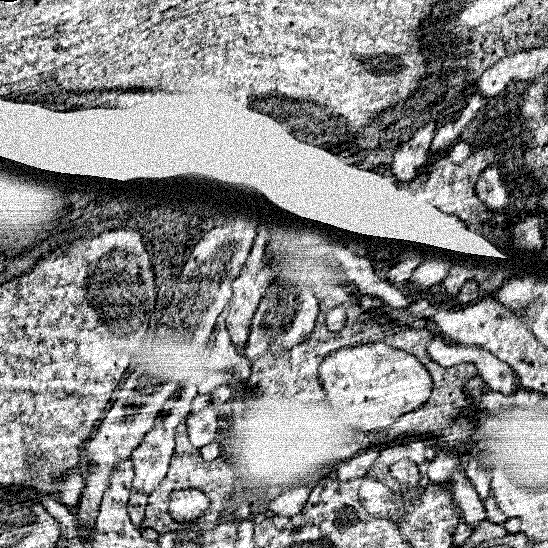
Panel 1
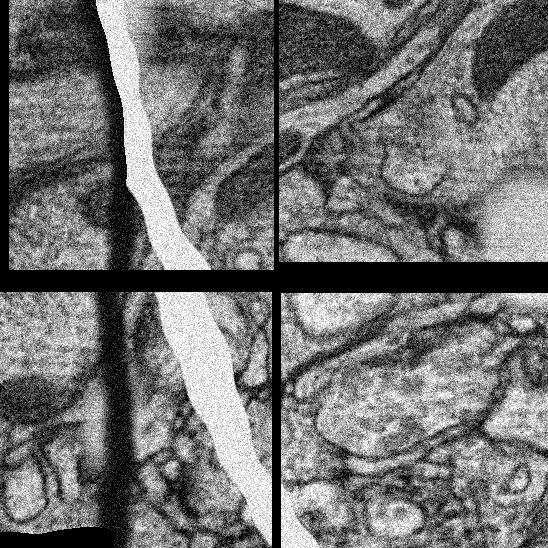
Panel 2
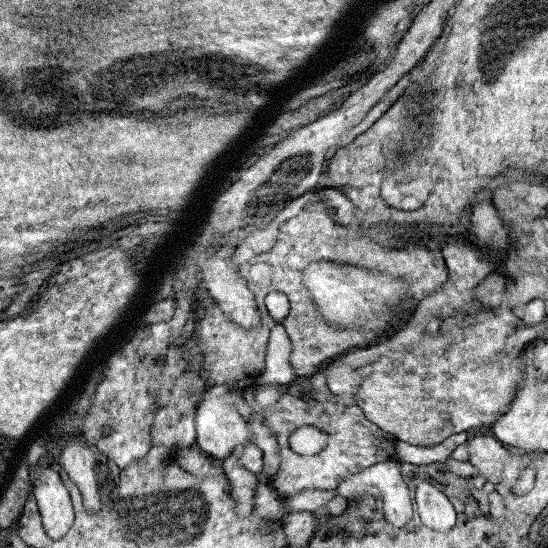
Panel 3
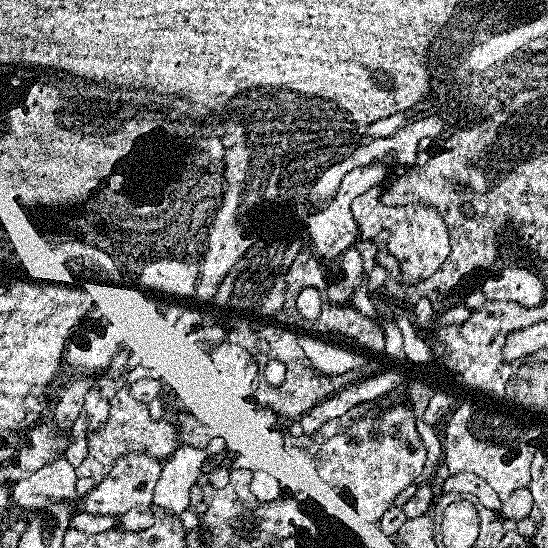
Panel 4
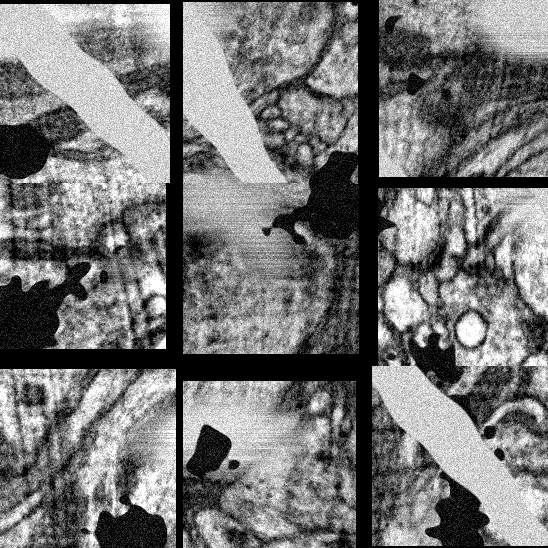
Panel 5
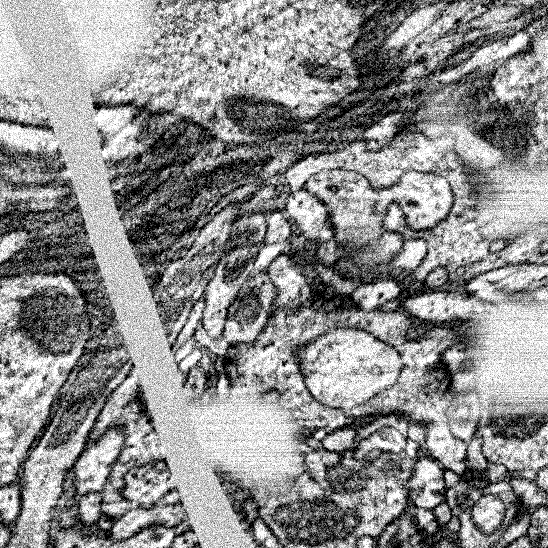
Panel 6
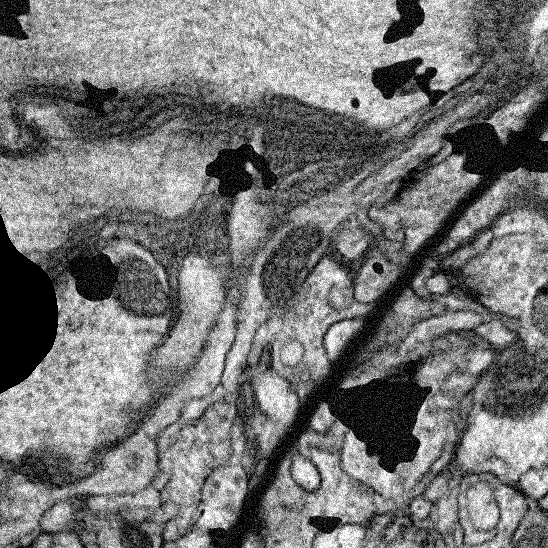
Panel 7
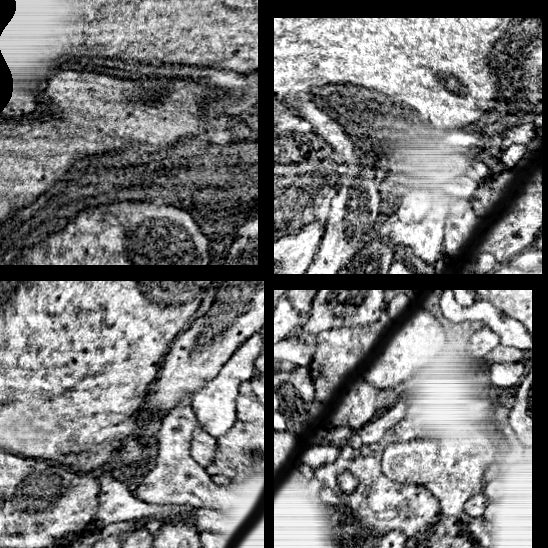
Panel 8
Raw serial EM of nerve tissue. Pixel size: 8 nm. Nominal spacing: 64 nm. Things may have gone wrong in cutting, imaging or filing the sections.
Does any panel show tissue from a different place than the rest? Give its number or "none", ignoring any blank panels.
none

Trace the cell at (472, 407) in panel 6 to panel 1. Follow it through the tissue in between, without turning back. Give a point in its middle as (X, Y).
(481, 459)

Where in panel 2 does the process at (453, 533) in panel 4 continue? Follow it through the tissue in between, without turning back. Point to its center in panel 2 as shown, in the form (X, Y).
(521, 478)

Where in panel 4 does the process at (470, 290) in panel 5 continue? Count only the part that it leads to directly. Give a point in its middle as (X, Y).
(239, 530)

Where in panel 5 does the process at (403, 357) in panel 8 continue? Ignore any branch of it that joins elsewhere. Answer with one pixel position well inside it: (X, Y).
(535, 497)

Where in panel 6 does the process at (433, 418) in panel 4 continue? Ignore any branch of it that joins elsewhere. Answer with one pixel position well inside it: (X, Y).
(416, 433)

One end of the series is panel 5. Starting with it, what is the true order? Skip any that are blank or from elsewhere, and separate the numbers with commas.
5, 3, 2, 7, 4, 8, 1, 6

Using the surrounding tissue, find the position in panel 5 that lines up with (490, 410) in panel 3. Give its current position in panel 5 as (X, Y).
(302, 61)

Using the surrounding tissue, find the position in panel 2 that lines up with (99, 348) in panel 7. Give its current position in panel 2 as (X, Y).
(67, 259)

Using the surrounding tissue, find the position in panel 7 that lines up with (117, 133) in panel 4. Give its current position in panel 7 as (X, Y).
(145, 128)

